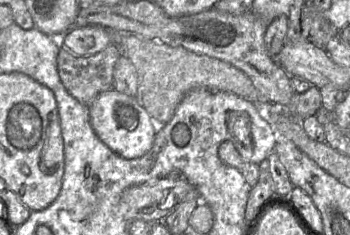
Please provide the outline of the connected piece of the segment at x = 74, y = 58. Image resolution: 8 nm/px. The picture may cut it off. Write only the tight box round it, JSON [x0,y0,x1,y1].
[57,43,123,106]

